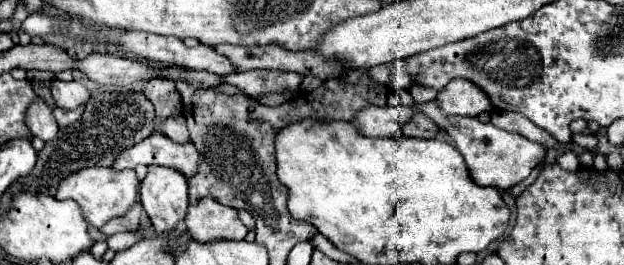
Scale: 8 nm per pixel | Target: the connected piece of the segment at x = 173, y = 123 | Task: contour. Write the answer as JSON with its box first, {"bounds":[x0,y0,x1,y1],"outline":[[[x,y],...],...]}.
{"bounds":[162,113,190,143],"outline":[[[182,113],[172,115],[168,121],[164,121],[162,123],[162,133],[166,137],[170,137],[174,143],[186,143],[186,141],[190,141],[190,135],[188,135],[188,129],[186,129],[186,121],[184,121]]]}

